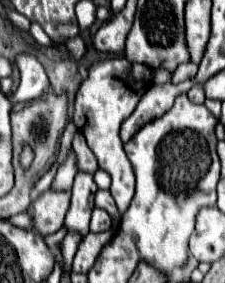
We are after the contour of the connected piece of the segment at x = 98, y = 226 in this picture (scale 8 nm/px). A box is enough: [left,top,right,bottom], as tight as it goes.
[90,209,112,233]

